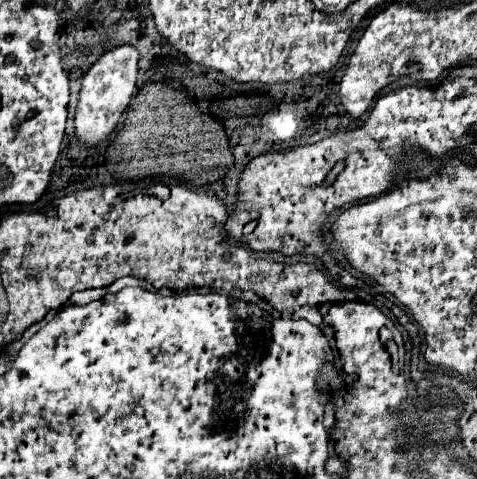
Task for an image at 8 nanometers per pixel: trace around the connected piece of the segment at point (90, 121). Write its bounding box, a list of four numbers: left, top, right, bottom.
[75,44,139,148]

